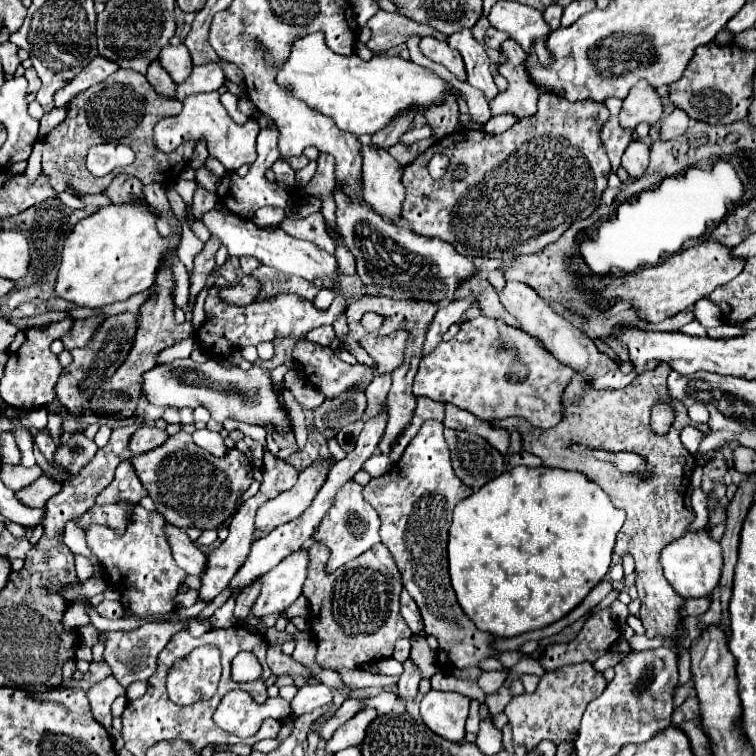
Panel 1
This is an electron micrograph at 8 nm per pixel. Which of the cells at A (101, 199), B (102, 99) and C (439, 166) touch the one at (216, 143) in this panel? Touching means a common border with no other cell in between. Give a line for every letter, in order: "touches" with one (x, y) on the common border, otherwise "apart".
A: apart
B: touches (154, 127)
C: apart

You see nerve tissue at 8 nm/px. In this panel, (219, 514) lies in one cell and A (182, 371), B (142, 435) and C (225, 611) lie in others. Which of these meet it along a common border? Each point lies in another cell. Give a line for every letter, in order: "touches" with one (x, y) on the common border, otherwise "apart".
A: apart
B: touches (153, 448)
C: apart

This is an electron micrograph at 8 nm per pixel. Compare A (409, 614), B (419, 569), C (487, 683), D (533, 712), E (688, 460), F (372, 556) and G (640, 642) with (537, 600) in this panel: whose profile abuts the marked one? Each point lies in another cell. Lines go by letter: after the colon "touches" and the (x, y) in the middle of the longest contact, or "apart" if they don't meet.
A: apart
B: touches (449, 573)
C: apart
D: apart
E: touches (601, 489)
F: apart
G: apart

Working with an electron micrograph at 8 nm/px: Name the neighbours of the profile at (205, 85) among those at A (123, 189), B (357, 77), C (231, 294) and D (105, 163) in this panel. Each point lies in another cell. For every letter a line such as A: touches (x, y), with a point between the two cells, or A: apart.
A: apart
B: apart
C: apart
D: apart

